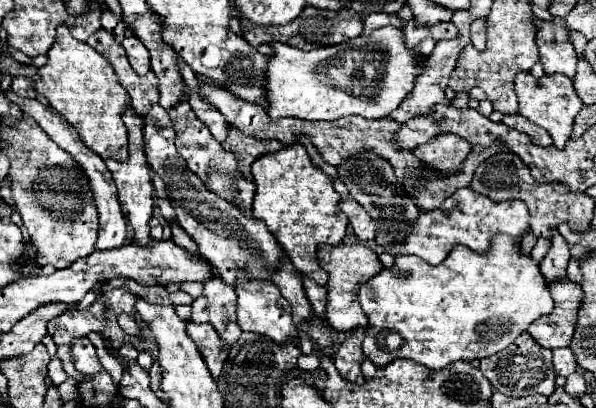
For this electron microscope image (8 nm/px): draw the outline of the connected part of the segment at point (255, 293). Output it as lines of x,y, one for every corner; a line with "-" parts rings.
238,274
238,324
246,332
258,332
266,338
272,338
278,344
288,344
298,338
298,330
294,326
290,314
290,302
280,294
276,284
270,282
250,282
246,274

